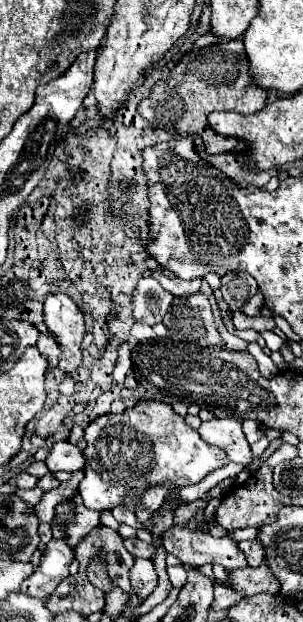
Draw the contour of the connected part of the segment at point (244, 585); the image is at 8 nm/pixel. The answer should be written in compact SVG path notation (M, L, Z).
M266 564L258 568L238 568L238 570L228 570L226 580L214 580L216 584L224 584L238 592L240 596L252 596L258 592L270 592L278 594L280 584L276 582L276 576L268 570Z

